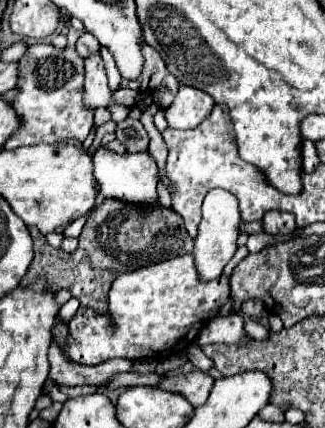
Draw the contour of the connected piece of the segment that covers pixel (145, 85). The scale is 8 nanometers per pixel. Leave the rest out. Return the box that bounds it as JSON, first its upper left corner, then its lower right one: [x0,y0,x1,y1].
[120,41,178,95]

